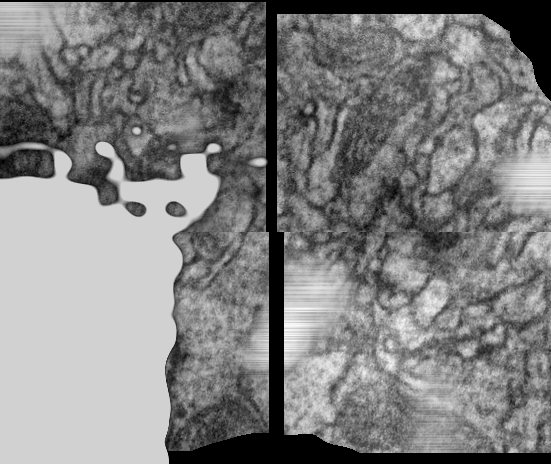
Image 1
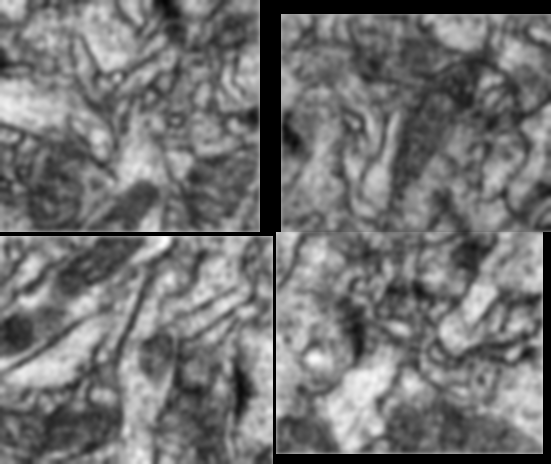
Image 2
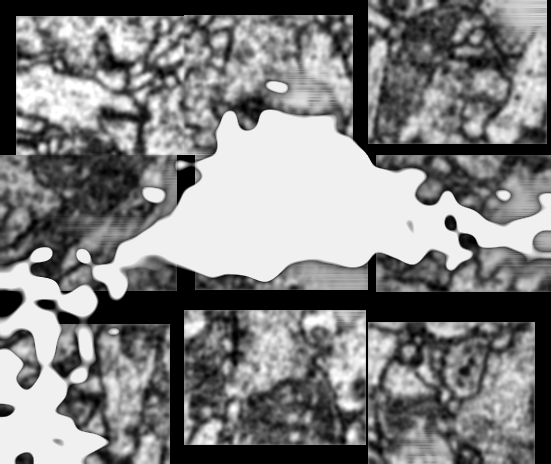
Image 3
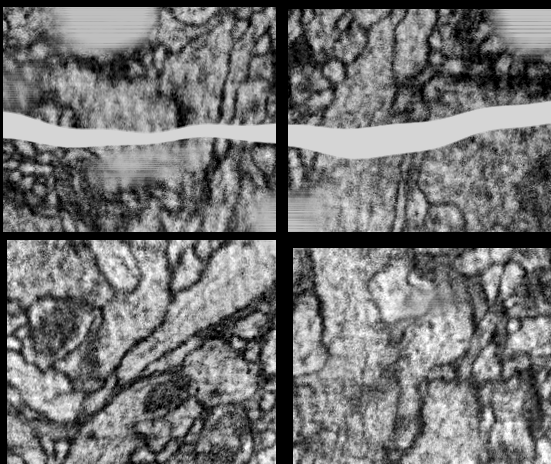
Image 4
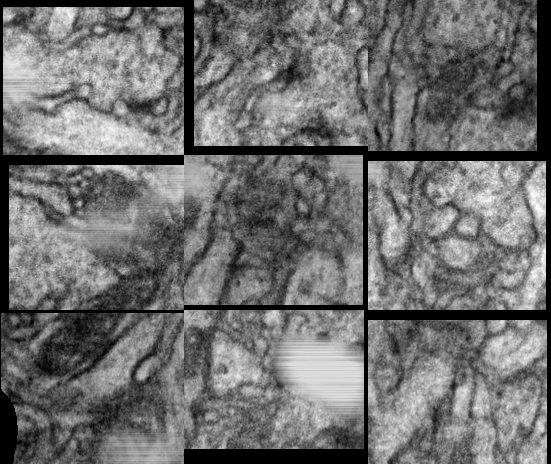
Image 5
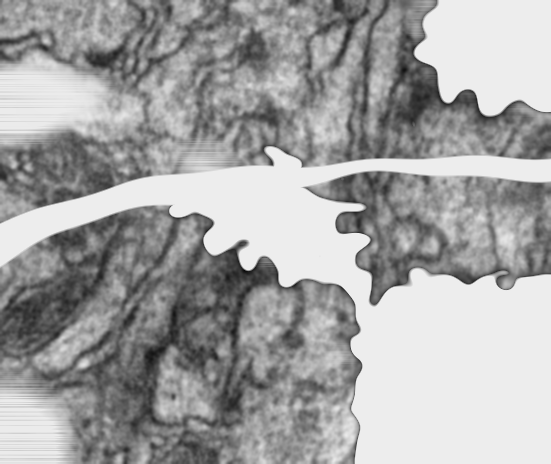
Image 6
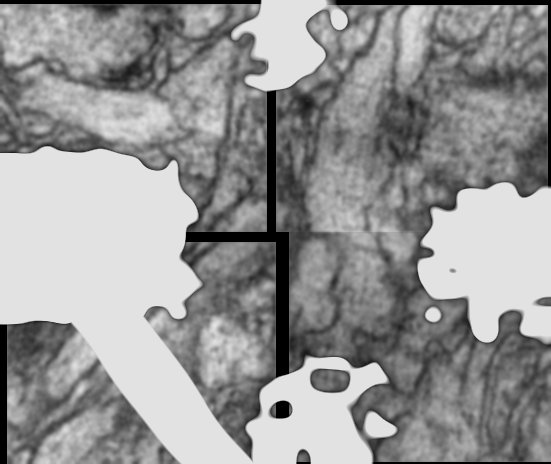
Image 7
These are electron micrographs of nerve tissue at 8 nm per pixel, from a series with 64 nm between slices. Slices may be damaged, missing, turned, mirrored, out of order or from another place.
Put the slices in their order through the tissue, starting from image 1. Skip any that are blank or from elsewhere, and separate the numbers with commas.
1, 2, 3, 5, 6, 7, 4

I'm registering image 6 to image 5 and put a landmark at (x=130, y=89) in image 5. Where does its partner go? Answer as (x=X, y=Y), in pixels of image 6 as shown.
(x=90, y=40)

